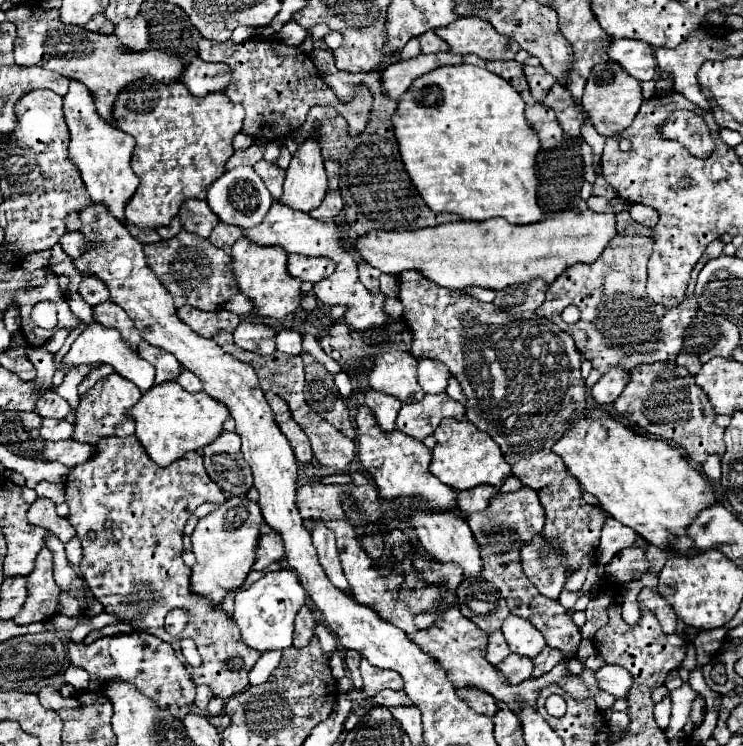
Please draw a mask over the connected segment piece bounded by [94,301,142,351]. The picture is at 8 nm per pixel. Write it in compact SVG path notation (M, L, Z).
M104 301L104 303L98 303L94 307L94 317L98 323L106 325L106 327L114 327L120 331L122 339L132 347L132 351L138 349L136 343L140 343L140 333L134 329L134 323L130 321L130 317L126 315L126 311L122 311L116 303L112 301Z

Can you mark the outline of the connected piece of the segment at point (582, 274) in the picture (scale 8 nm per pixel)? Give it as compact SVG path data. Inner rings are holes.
M616 235L598 261L566 269L548 289L544 303L536 309L540 317L546 317L572 335L580 353L584 353L600 373L606 373L612 365L634 369L640 363L674 363L682 349L684 331L696 317L698 301L694 297L694 283L688 285L684 301L672 309L654 305L646 297L647 263L653 245L652 237ZM568 305L576 305L582 313L574 325L566 325L560 317Z

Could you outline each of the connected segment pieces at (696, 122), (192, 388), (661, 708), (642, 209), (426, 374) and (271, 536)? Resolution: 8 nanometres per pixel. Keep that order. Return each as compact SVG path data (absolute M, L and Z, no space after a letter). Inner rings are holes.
M674 111L661 131L664 131L666 139L680 141L696 157L708 157L714 149L710 131L706 129L702 117L694 111Z
M182 367L182 373L176 377L176 383L182 385L186 391L190 393L196 393L196 391L202 391L202 383L198 377L194 377L194 373L190 373L188 369Z
M666 695L660 703L656 703L654 707L654 717L660 729L668 727L668 719L670 719L670 695Z
M634 203L631 206L629 213L632 219L646 227L654 228L658 223L658 212L650 206Z
M420 359L418 381L426 393L444 393L448 387L450 371L446 365L436 363L434 359Z
M266 527L262 531L262 537L260 537L254 571L264 571L268 565L282 561L282 559L284 559L284 541L274 529Z

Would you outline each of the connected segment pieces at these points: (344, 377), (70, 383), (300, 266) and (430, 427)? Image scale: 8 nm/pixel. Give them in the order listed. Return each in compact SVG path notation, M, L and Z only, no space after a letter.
M340 371L340 373L336 373L334 377L336 377L336 387L338 387L340 395L342 395L342 397L348 397L348 395L352 393L352 381L350 381L348 373Z
M80 365L78 369L74 369L74 371L66 373L66 377L64 377L64 381L62 381L62 385L60 385L60 387L54 387L54 391L70 403L70 407L72 407L70 417L74 417L74 413L76 413L76 409L78 409L78 403L80 403L78 385L80 385L80 381L84 379L84 375L86 375L90 369L92 369L92 365L86 365L86 367L82 367L82 365Z
M290 255L288 257L288 271L292 277L298 277L302 281L322 281L324 277L330 277L334 273L336 263L328 257L302 257L302 255Z
M425 394L424 399L418 403L402 405L396 419L396 427L402 433L422 441L424 437L434 433L434 429L444 417L464 419L464 415L466 409L462 407L462 403L448 399L446 395Z

